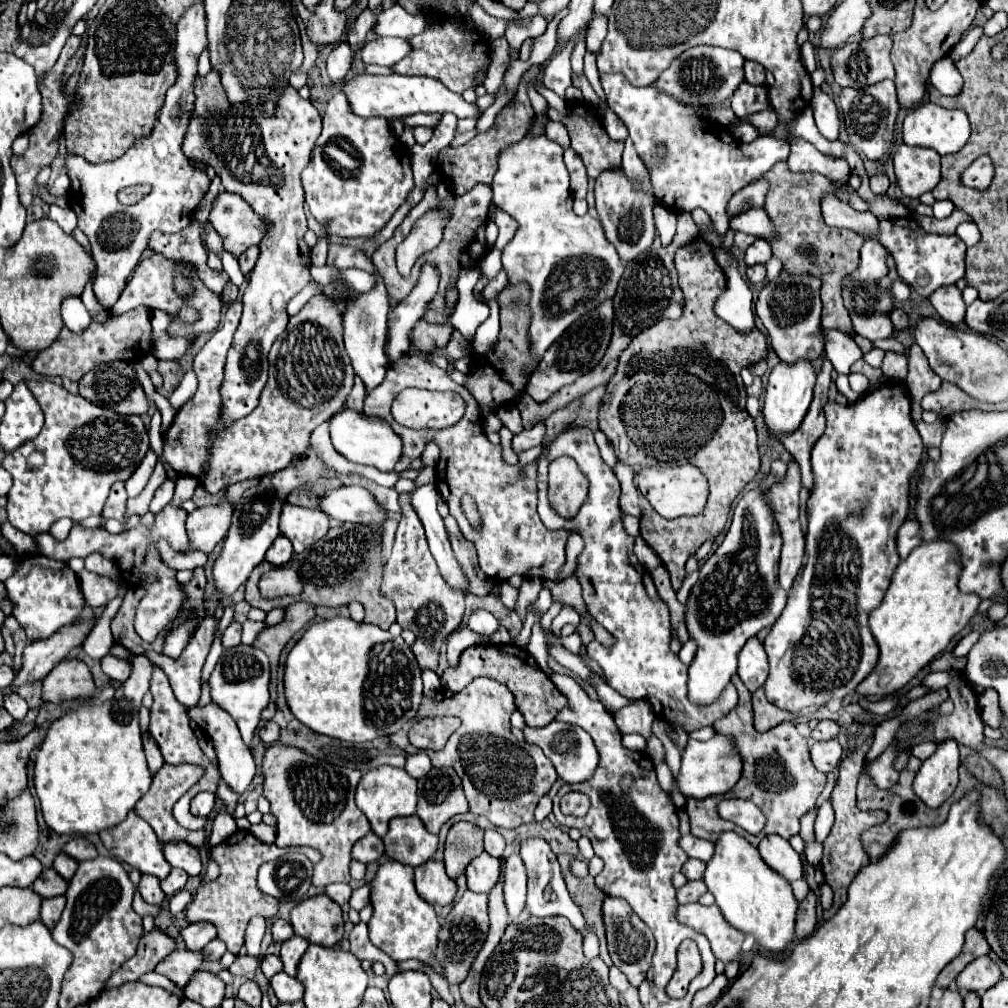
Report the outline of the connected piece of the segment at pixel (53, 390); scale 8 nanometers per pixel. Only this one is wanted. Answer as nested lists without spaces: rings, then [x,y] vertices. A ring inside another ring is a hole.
[[[27,381],[27,385],[35,393],[35,399],[45,413],[45,425],[33,441],[27,441],[13,453],[7,453],[3,467],[13,475],[13,487],[7,495],[9,523],[19,531],[35,537],[39,533],[47,533],[49,527],[61,517],[69,517],[79,523],[91,515],[99,515],[103,511],[105,499],[109,497],[111,485],[117,479],[127,479],[135,465],[139,465],[145,457],[149,437],[147,427],[139,415],[119,415],[111,409],[97,407],[87,403],[81,395],[71,395],[65,387],[59,387],[51,381]]]

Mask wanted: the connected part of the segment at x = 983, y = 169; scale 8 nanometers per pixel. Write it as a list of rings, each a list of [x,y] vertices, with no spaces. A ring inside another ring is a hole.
[[[973,161],[969,169],[963,171],[961,182],[964,185],[973,185],[975,189],[985,189],[993,179],[993,165],[991,161]],[[983,185],[983,187],[979,187]]]

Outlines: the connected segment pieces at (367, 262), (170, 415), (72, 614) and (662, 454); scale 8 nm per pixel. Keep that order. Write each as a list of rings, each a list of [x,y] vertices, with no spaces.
[[[329,245],[329,257],[327,257],[327,263],[331,265],[337,265],[341,269],[349,269],[349,267],[357,267],[357,269],[363,269],[367,273],[375,273],[375,265],[371,263],[371,259],[359,251],[359,249],[353,249],[353,247],[345,247],[345,245]]]
[[[135,363],[135,371],[137,371],[137,377],[139,377],[139,381],[141,381],[141,385],[143,385],[143,389],[145,389],[147,397],[149,397],[151,401],[154,401],[156,407],[159,408],[161,412],[161,434],[164,434],[173,423],[177,411],[171,407],[168,399],[155,391],[155,387],[153,387],[153,383],[151,383],[149,375],[141,369],[141,365],[139,365],[139,363]]]
[[[39,553],[19,557],[19,567],[13,573],[13,577],[5,581],[5,585],[11,601],[15,603],[13,615],[27,631],[29,641],[47,639],[61,627],[77,623],[85,607],[85,599],[79,589],[79,579],[69,569],[69,565],[65,561],[55,561]]]
[[[701,237],[693,239],[689,245],[681,247],[675,253],[675,265],[679,273],[679,285],[685,295],[683,315],[677,321],[663,319],[655,323],[647,331],[639,333],[621,353],[617,371],[607,383],[607,391],[599,407],[599,431],[607,435],[617,459],[628,463],[635,472],[659,463],[693,463],[709,479],[709,499],[701,517],[679,517],[669,521],[655,513],[646,498],[641,501],[640,535],[659,555],[661,563],[671,575],[673,587],[679,589],[685,577],[685,561],[689,559],[689,555],[693,555],[707,537],[717,535],[725,529],[731,503],[759,471],[757,433],[753,417],[745,411],[745,385],[741,379],[741,369],[765,359],[767,341],[763,333],[735,333],[731,325],[715,315],[713,305],[719,299],[719,293],[725,291],[727,281],[725,273],[715,261],[713,247],[709,243],[705,243]]]

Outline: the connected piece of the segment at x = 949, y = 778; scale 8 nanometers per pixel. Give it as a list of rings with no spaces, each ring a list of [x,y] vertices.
[[[947,739],[937,745],[937,751],[923,761],[915,775],[913,791],[927,807],[939,807],[947,801],[957,787],[957,767],[959,767],[959,745],[955,739]]]

